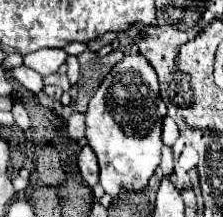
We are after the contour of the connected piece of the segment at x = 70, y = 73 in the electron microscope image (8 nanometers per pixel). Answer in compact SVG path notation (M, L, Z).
M69 55L67 61L65 61L65 65L67 65L67 77L69 77L71 85L75 85L77 79L79 79L79 63L77 63L77 57L75 55Z

